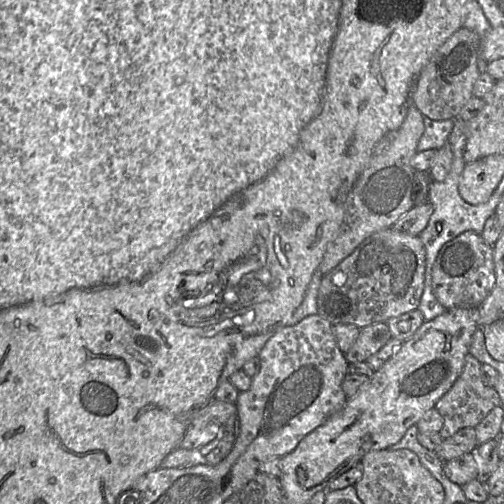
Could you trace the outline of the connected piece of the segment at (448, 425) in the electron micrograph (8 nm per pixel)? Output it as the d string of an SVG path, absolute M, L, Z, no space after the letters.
M470 353L465 358L463 370L451 388L438 400L435 409L443 417L443 427L439 431L443 439L453 436L463 428L476 428L496 406L501 405L498 392L482 381L482 363Z

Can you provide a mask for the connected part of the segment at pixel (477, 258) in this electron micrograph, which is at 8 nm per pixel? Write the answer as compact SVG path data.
M466 231L447 242L439 251L432 267L433 293L446 309L457 307L478 308L495 286L496 275L493 260L493 246L487 244L480 234Z

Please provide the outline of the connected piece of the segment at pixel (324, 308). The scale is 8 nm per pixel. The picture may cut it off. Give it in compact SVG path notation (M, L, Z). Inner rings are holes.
M380 230L367 237L334 269L322 277L317 294L317 314L331 325L352 324L364 328L418 309L424 290L426 250L419 236L395 230Z

